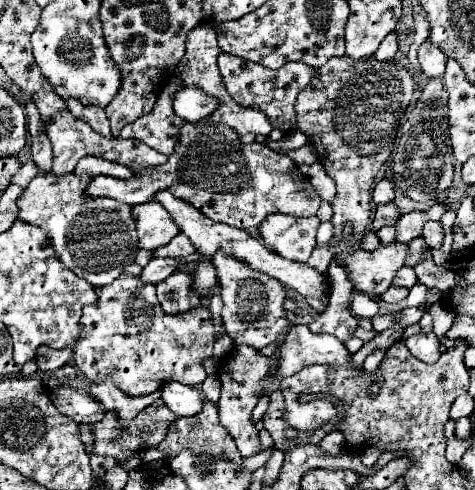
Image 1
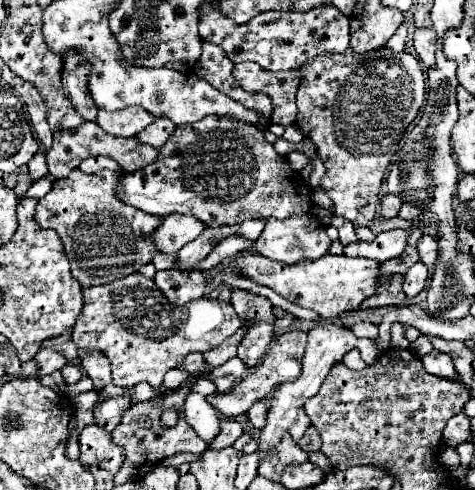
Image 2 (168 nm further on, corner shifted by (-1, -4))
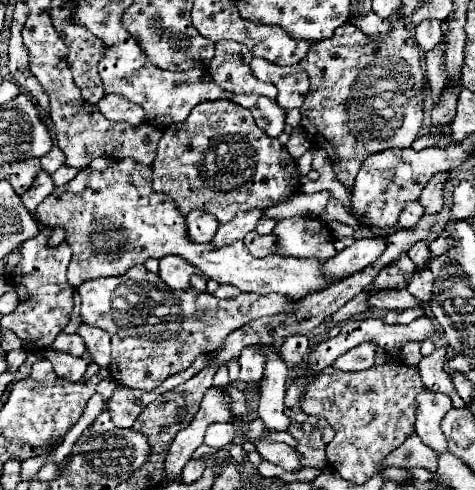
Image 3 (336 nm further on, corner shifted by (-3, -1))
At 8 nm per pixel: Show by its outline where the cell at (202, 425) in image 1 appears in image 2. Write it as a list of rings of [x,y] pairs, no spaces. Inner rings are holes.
[[[220,420],[220,432],[218,432],[218,436],[208,444],[208,448],[212,448],[212,450],[222,450],[222,448],[226,448],[226,446],[232,446],[238,438],[240,438],[240,434],[244,432],[244,428],[242,428],[242,424],[240,422],[236,422],[236,420]]]

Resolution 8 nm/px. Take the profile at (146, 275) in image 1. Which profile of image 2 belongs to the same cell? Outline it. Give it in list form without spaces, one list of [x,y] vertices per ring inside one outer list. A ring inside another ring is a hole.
[[[222,226],[222,228],[204,228],[204,232],[190,244],[186,244],[180,252],[178,252],[178,258],[176,258],[176,270],[184,270],[184,272],[190,272],[194,270],[196,264],[200,264],[208,254],[210,250],[214,248],[212,244],[212,238],[226,238],[234,234],[234,228],[232,226]]]

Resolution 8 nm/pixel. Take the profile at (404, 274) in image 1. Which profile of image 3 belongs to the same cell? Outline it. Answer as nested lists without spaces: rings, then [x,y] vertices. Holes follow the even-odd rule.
[[[426,269],[426,271],[420,271],[412,277],[410,285],[406,287],[408,293],[412,293],[420,303],[428,303],[432,299],[432,273]]]

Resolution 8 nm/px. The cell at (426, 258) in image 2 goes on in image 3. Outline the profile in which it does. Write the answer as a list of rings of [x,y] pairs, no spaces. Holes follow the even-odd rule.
[[[418,241],[410,251],[408,251],[408,257],[416,263],[416,265],[424,265],[430,257],[430,251],[428,251],[428,245],[424,241]]]

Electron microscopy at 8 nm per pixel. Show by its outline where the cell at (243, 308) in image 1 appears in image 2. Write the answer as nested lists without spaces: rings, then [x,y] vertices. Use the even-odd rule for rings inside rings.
[[[232,288],[230,304],[236,314],[242,316],[244,338],[238,346],[238,356],[248,364],[256,366],[262,356],[268,352],[268,346],[274,338],[274,312],[268,298],[258,296],[250,290]]]

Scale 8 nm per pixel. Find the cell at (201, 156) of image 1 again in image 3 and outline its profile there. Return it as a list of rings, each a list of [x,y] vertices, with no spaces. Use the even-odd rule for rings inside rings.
[[[206,101],[196,105],[196,109],[192,109],[186,121],[164,129],[154,161],[152,187],[156,193],[170,195],[180,207],[182,215],[188,215],[194,209],[202,209],[216,215],[220,223],[228,223],[236,217],[238,211],[272,207],[294,195],[298,191],[298,173],[294,165],[296,161],[286,151],[286,147],[278,139],[268,137],[254,123],[254,117],[252,113],[248,113],[248,109],[232,101]]]

